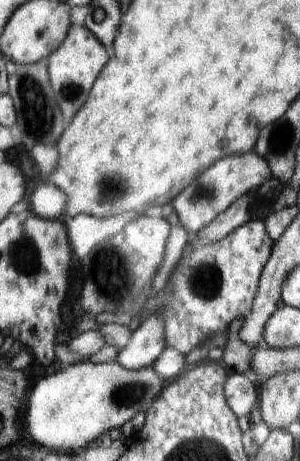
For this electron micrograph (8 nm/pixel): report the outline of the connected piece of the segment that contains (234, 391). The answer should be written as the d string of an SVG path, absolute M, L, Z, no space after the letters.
M233 370L224 384L224 395L236 417L249 416L257 407L258 389L246 375Z

